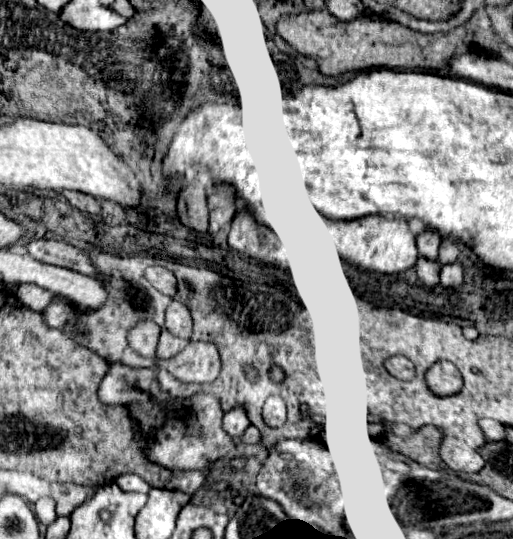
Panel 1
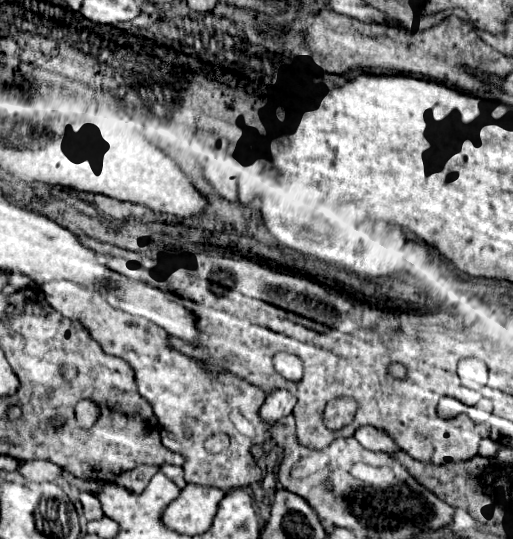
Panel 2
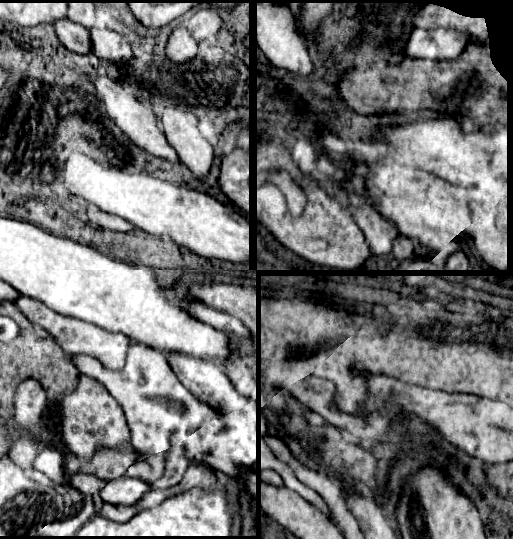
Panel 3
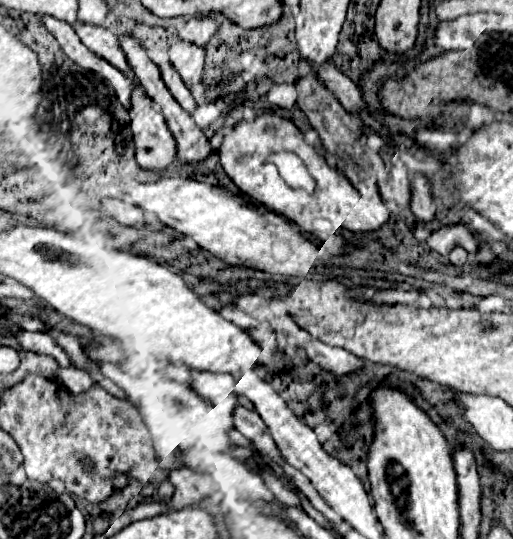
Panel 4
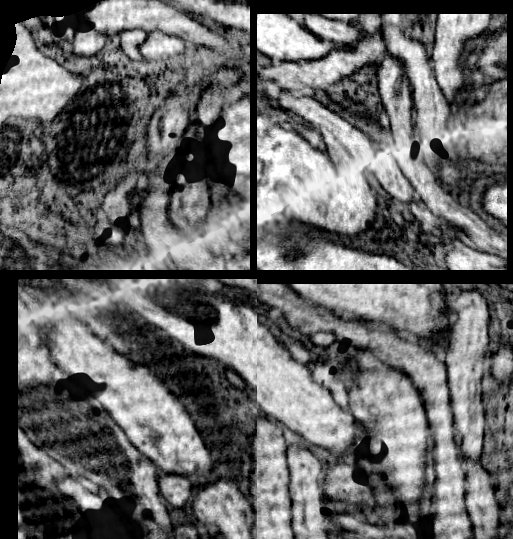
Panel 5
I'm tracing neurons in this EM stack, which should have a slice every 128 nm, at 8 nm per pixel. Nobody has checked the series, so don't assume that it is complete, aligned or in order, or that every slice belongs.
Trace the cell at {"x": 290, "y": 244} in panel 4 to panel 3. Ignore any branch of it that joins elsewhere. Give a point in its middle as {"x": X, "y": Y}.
{"x": 193, "y": 219}

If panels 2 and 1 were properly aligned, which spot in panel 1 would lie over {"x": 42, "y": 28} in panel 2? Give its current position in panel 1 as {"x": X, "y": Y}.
{"x": 21, "y": 40}

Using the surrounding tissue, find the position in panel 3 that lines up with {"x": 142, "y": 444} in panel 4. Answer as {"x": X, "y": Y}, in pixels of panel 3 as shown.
{"x": 130, "y": 437}

